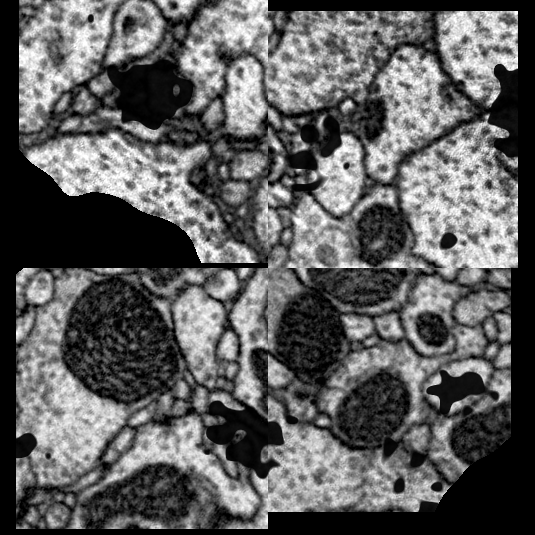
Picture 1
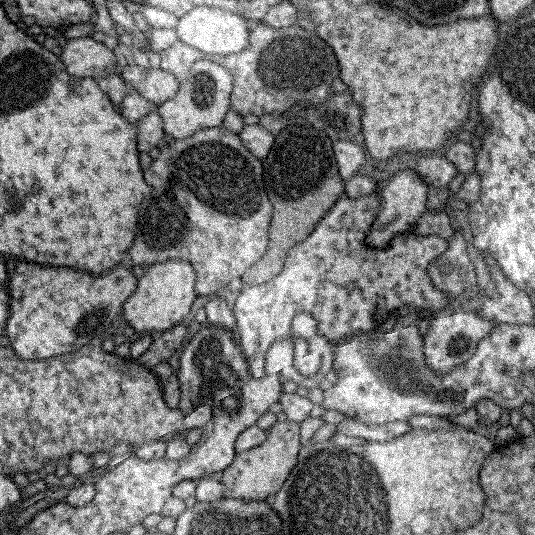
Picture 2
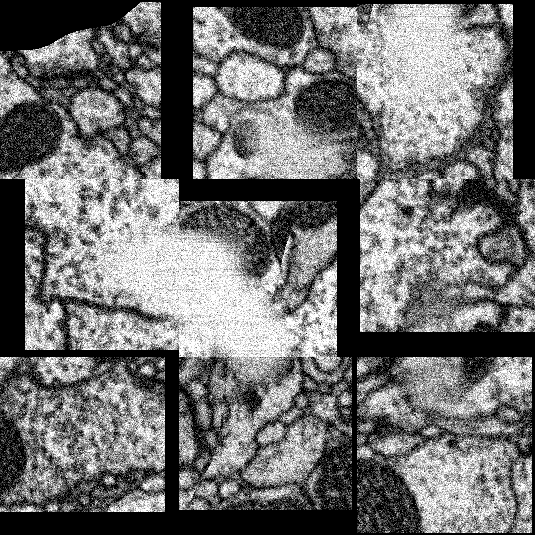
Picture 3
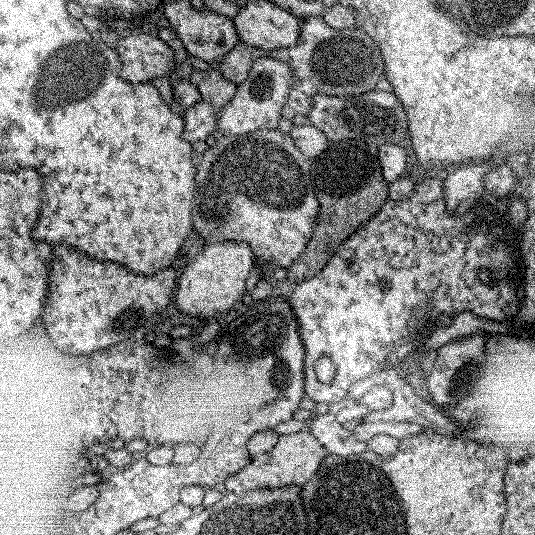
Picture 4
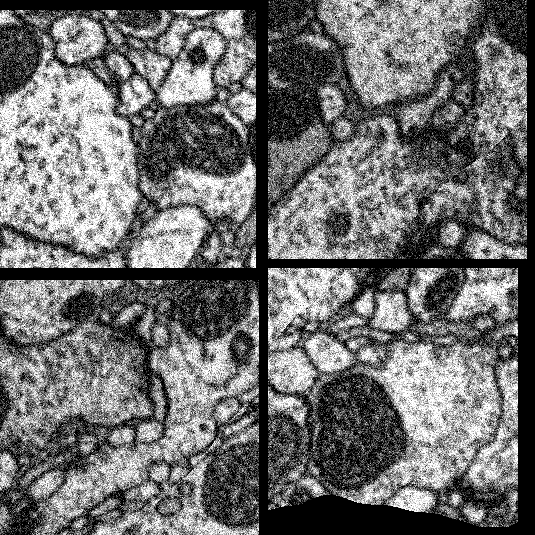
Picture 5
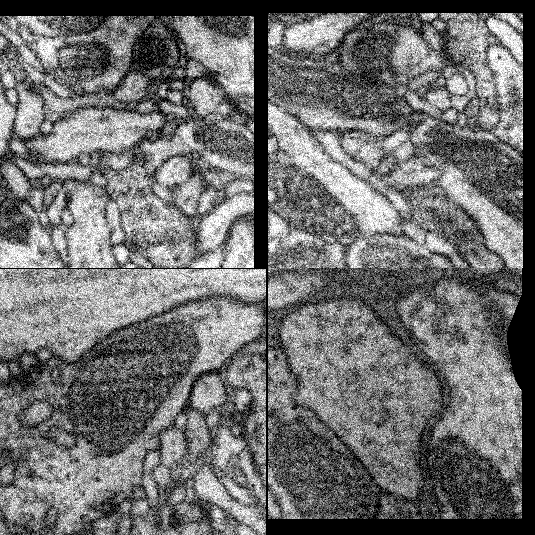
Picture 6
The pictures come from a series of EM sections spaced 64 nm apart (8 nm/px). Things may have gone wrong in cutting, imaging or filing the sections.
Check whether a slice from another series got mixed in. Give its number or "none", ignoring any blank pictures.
6

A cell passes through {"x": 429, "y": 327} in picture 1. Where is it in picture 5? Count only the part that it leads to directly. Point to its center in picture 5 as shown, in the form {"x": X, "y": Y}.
{"x": 190, "y": 82}

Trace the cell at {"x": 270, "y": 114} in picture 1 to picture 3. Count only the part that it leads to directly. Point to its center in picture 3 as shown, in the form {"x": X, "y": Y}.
{"x": 202, "y": 411}

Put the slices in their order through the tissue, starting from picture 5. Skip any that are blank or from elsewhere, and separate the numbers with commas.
5, 4, 3, 2, 1

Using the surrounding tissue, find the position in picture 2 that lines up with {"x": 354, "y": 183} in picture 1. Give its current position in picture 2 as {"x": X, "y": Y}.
{"x": 153, "y": 282}

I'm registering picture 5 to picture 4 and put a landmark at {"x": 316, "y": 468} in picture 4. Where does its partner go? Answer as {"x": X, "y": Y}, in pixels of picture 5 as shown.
{"x": 307, "y": 384}

